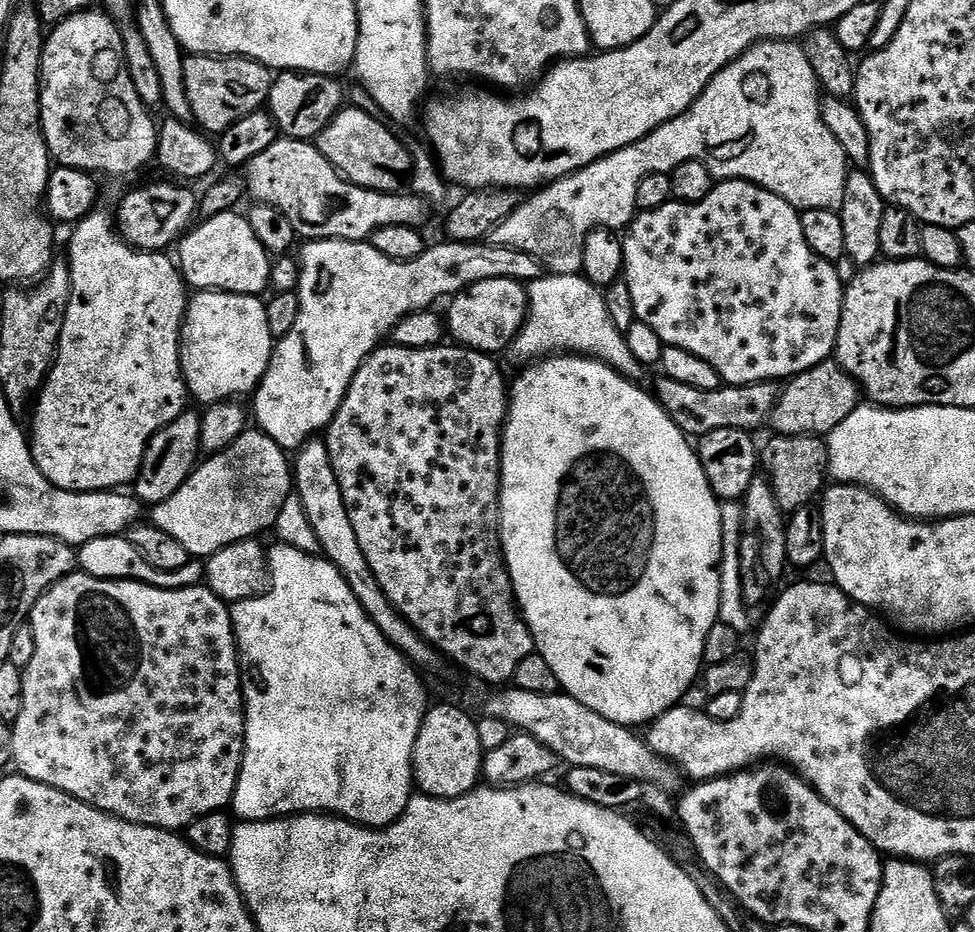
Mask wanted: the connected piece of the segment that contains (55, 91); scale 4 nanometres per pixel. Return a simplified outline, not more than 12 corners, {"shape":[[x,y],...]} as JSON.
{"shape":[[79,12],[47,33],[40,125],[59,167],[124,180],[158,124],[121,29]]}

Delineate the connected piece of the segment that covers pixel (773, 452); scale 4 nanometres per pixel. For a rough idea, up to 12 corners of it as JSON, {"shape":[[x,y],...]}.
{"shape":[[773,435],[762,472],[786,514],[826,487],[827,443]]}

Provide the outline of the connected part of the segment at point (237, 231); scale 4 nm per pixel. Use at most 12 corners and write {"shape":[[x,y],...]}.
{"shape":[[239,211],[179,241],[189,289],[263,297],[270,253]]}

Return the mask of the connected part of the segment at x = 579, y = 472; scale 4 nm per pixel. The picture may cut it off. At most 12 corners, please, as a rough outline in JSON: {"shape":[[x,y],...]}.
{"shape":[[510,384],[500,551],[567,695],[647,726],[720,618],[721,501],[651,391]]}

